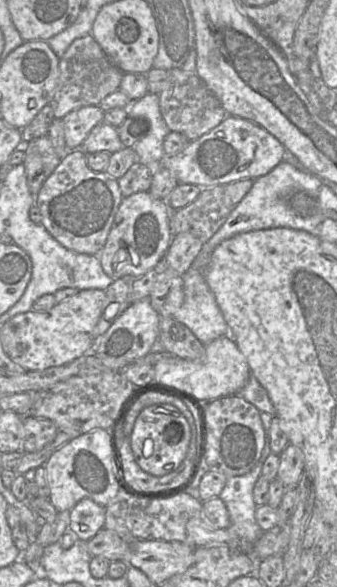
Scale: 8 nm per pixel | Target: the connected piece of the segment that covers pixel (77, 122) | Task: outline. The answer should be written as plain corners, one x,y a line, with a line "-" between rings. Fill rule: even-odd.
91,105
75,109
62,118
68,150
81,147
90,131
104,122
104,113
98,105

